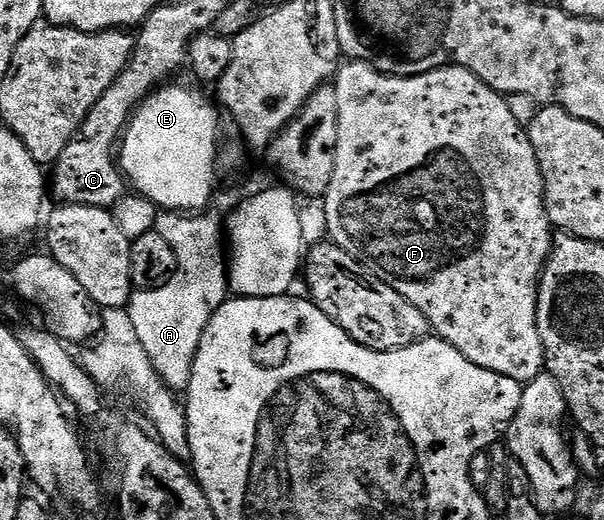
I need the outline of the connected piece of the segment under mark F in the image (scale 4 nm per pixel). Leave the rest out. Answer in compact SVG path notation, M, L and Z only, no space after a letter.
M347 61L335 72L333 86L337 93L337 165L333 165L333 181L329 181L329 189L322 200L322 203L324 202L323 211L327 214L327 231L331 234L328 235L330 242L335 243L341 249L345 249L345 253L353 256L362 267L369 269L377 277L381 277L381 281L385 281L385 285L397 289L397 293L401 293L401 297L405 297L405 301L409 301L409 305L416 307L427 318L428 328L438 338L444 339L449 345L453 345L453 349L457 349L469 361L473 361L473 365L481 365L481 369L489 369L501 377L509 377L513 381L524 385L532 383L536 377L544 374L545 371L541 333L537 329L537 297L539 296L539 279L543 276L543 267L551 256L553 228L545 209L543 178L541 177L541 169L537 165L537 153L533 149L531 138L527 135L527 128L519 124L517 117L513 117L513 113L509 113L509 105L504 96L494 91L489 85L485 85L485 81L481 81L473 73L465 70L464 67L442 67L424 75L386 75L375 67L371 67L368 63Z

